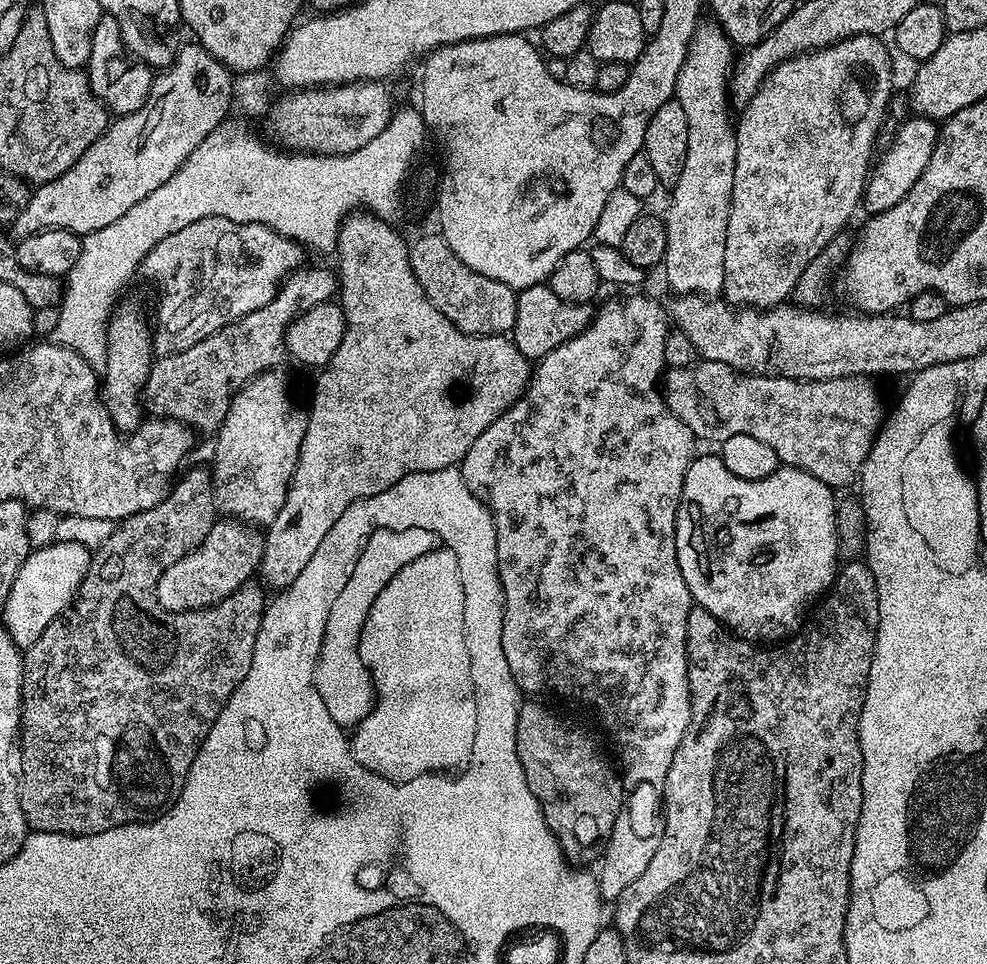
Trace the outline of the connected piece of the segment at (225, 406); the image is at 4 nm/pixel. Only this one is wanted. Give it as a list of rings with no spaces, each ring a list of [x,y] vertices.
[[[308,267],[297,268],[281,284],[280,291],[277,292],[273,300],[266,306],[262,306],[262,310],[254,310],[240,320],[227,324],[222,330],[202,338],[202,342],[190,346],[190,350],[176,352],[172,356],[160,356],[153,363],[150,378],[144,387],[143,403],[146,405],[147,411],[156,418],[178,420],[182,424],[191,426],[197,433],[209,432],[209,434],[215,434],[219,432],[230,410],[232,400],[240,393],[241,388],[254,377],[280,366],[284,358],[286,359],[284,336],[288,333],[288,328],[293,320],[314,306],[329,303],[337,295],[338,276],[333,269],[331,272],[328,268]]]

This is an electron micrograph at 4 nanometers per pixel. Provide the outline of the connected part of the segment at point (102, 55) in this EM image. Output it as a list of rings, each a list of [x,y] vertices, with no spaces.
[[[107,14],[101,15],[98,26],[94,26],[94,38],[90,42],[90,58],[86,71],[94,94],[103,102],[109,113],[116,116],[125,116],[141,108],[148,100],[154,79],[153,69],[143,60],[136,59],[124,47],[118,22]]]

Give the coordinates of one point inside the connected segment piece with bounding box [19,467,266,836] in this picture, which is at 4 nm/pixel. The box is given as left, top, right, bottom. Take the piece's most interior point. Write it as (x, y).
(119, 693)

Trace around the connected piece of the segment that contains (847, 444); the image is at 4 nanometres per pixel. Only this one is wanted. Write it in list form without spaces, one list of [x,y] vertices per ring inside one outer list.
[[[701,359],[689,368],[668,368],[662,377],[662,391],[666,406],[678,419],[690,426],[693,437],[700,440],[723,442],[734,434],[750,434],[750,438],[762,438],[766,446],[778,454],[781,465],[801,468],[814,478],[826,482],[833,490],[855,485],[860,467],[872,449],[876,433],[886,420],[880,392],[866,376],[847,376],[833,380],[795,380],[781,376],[749,376],[735,372],[722,362]]]

